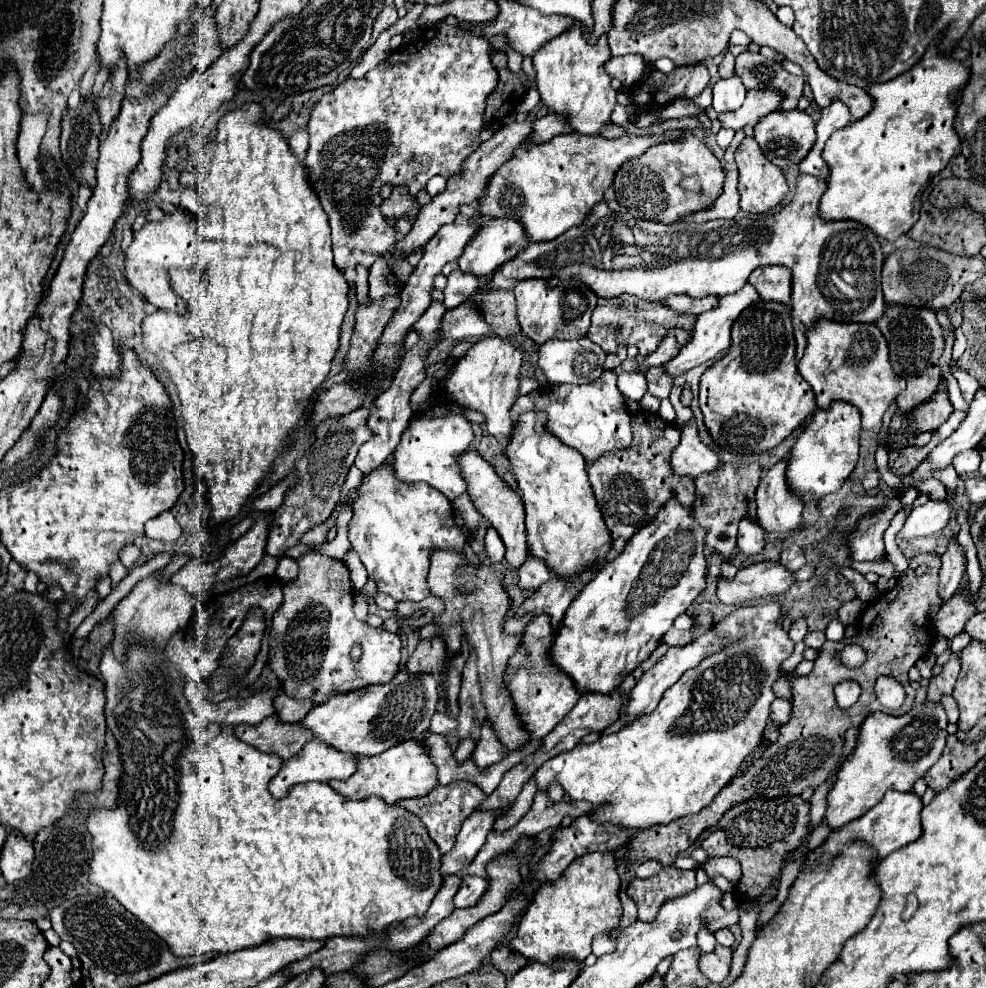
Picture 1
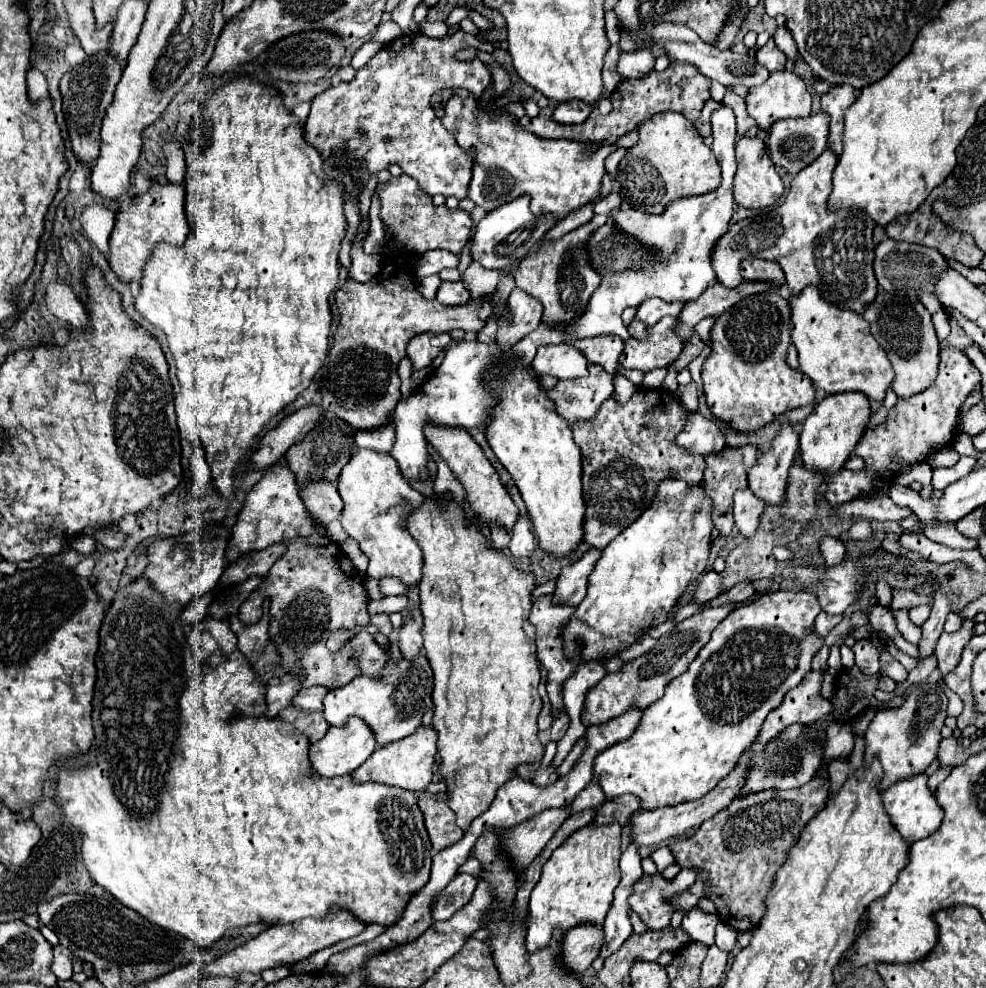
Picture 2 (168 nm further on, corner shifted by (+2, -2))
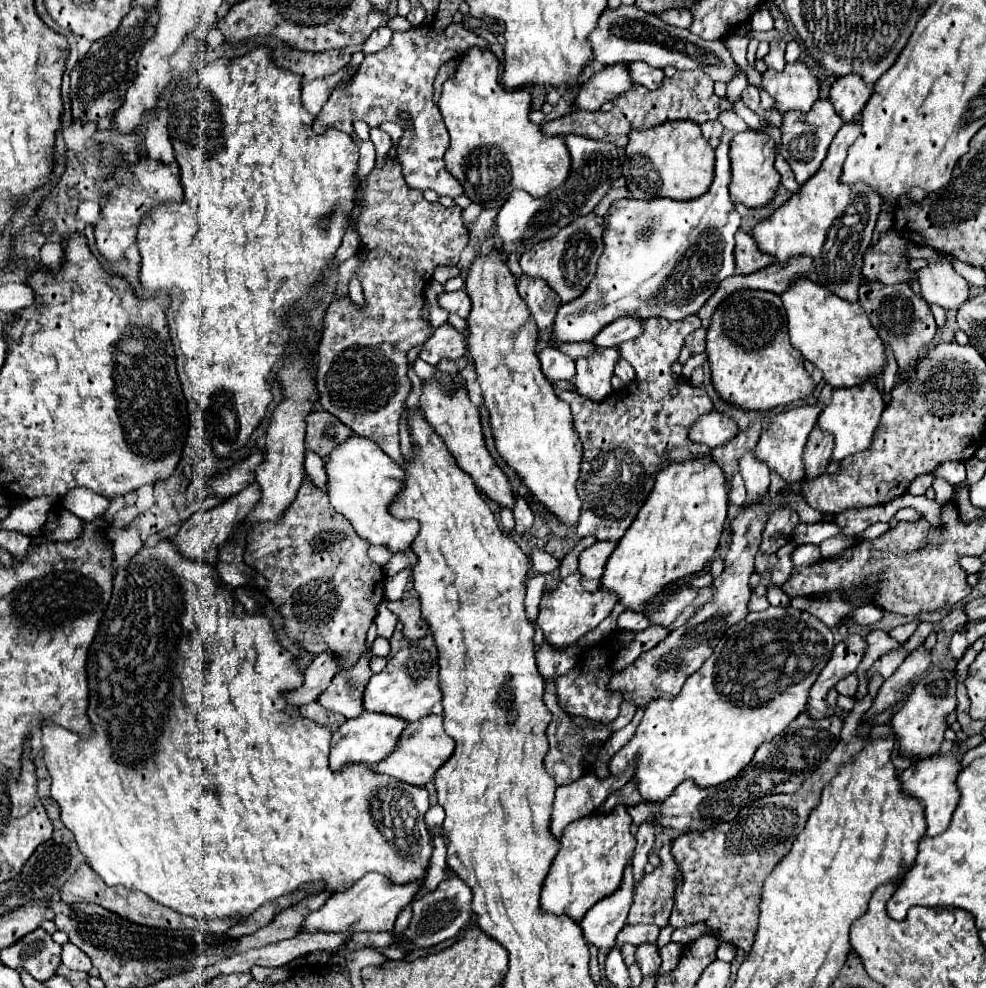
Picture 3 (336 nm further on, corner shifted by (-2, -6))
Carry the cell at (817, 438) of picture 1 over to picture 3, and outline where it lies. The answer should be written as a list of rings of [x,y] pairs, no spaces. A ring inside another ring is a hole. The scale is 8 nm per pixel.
[[[872,382],[854,386],[854,388],[846,388],[846,390],[834,390],[832,402],[818,416],[818,428],[824,432],[830,432],[834,436],[834,450],[832,450],[830,462],[840,462],[846,456],[858,452],[860,448],[868,448],[872,444],[872,436],[880,422],[882,410],[884,410],[882,394],[880,394],[878,386]]]

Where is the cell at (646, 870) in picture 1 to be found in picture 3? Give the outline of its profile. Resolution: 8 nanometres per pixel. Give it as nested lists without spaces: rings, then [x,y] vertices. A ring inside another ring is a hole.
[[[655,924],[625,925],[618,934],[614,947],[621,948],[624,944],[642,944],[656,942],[660,928]]]

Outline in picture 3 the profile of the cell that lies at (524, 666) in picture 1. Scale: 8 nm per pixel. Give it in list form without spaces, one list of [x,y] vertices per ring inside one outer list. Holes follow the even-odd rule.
[[[570,574],[564,578],[556,590],[544,592],[540,600],[540,612],[536,618],[536,624],[544,632],[544,640],[554,646],[556,650],[566,650],[574,646],[586,632],[594,630],[598,624],[603,621],[613,610],[614,605],[618,603],[618,596],[614,592],[599,589],[595,592],[586,592],[580,586],[580,574]],[[606,606],[606,608],[604,608]],[[588,620],[588,624],[586,624]]]

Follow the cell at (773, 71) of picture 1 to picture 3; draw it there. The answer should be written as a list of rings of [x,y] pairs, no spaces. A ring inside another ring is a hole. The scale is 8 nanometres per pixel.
[[[622,4],[618,10],[606,8],[606,12],[600,16],[594,34],[590,34],[590,42],[594,48],[594,60],[606,64],[618,64],[618,62],[628,64],[634,60],[642,60],[654,68],[666,68],[666,66],[674,66],[676,70],[698,68],[706,72],[714,82],[724,82],[724,84],[730,84],[736,76],[742,74],[742,68],[734,62],[732,54],[726,50],[722,42],[706,42],[696,34],[690,34],[690,30],[670,26],[662,22],[658,16],[646,14],[636,6]]]

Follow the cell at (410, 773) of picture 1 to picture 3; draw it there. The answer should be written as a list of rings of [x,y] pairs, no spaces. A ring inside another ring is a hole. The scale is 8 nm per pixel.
[[[428,714],[426,718],[406,726],[406,732],[402,732],[402,738],[398,738],[398,746],[394,748],[394,752],[386,760],[378,762],[374,770],[408,784],[426,786],[434,778],[434,772],[446,762],[446,758],[450,758],[452,752],[454,752],[454,740],[444,732],[442,716]]]

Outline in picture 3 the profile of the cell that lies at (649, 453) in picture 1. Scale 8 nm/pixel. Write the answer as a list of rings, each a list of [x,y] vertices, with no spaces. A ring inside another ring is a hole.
[[[690,316],[680,321],[666,322],[666,318],[648,318],[644,320],[642,336],[620,344],[620,356],[634,368],[636,380],[620,390],[614,390],[610,398],[604,398],[600,404],[580,398],[576,392],[558,392],[558,396],[570,404],[574,428],[580,434],[584,446],[582,470],[578,478],[578,494],[582,500],[582,516],[576,526],[578,536],[594,536],[596,540],[618,542],[628,526],[634,522],[638,510],[646,502],[650,490],[654,488],[656,474],[672,462],[684,462],[692,458],[706,458],[710,448],[704,444],[694,444],[688,440],[690,426],[702,416],[712,412],[712,400],[704,388],[692,388],[684,378],[676,378],[670,366],[678,360],[684,338],[700,328],[700,318]]]

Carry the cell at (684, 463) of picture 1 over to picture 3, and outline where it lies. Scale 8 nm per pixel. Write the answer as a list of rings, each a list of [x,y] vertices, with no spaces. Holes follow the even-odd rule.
[[[710,412],[706,416],[700,416],[700,420],[692,426],[690,440],[706,444],[708,448],[716,448],[730,442],[734,434],[738,434],[738,426],[732,418],[726,418],[718,412]]]

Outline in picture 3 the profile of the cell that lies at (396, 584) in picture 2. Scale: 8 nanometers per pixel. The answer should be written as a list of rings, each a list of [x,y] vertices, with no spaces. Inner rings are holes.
[[[406,552],[406,554],[394,554],[394,556],[390,558],[390,562],[384,566],[384,574],[390,578],[390,576],[394,576],[396,572],[404,570],[404,568],[408,566],[408,562],[410,562],[410,566],[416,564],[416,556],[414,556],[412,552]]]

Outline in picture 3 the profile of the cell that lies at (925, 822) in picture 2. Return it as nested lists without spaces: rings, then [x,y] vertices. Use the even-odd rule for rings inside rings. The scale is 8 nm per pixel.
[[[934,754],[932,758],[926,758],[910,768],[906,768],[900,774],[902,792],[924,804],[924,816],[926,816],[926,824],[928,824],[926,836],[938,836],[948,828],[948,824],[952,820],[952,812],[954,812],[958,798],[960,798],[960,794],[956,790],[958,772],[960,772],[960,764],[958,764],[958,758],[954,754],[948,754],[948,756]]]

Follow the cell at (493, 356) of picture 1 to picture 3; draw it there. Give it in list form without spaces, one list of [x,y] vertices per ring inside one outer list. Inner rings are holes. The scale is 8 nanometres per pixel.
[[[522,276],[518,282],[518,294],[536,320],[540,334],[552,332],[552,322],[560,306],[560,298],[554,294],[554,290],[550,290],[550,286],[538,278]]]

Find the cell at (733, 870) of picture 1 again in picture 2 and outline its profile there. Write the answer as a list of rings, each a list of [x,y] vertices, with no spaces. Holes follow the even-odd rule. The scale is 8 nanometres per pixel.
[[[692,908],[690,912],[684,914],[682,926],[684,932],[694,940],[694,942],[704,942],[708,946],[714,944],[714,926],[718,924],[718,916],[716,914],[706,914],[698,908]]]

